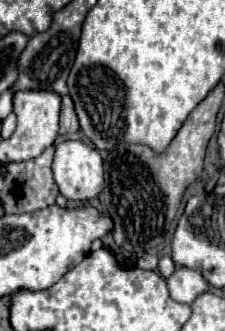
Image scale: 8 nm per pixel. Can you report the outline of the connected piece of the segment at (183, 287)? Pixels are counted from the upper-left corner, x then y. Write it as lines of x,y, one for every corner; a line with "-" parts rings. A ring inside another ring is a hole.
181,266
169,276
167,288
169,288
169,294
173,300
191,304
199,294
209,290
209,284
203,280
203,276
197,270

